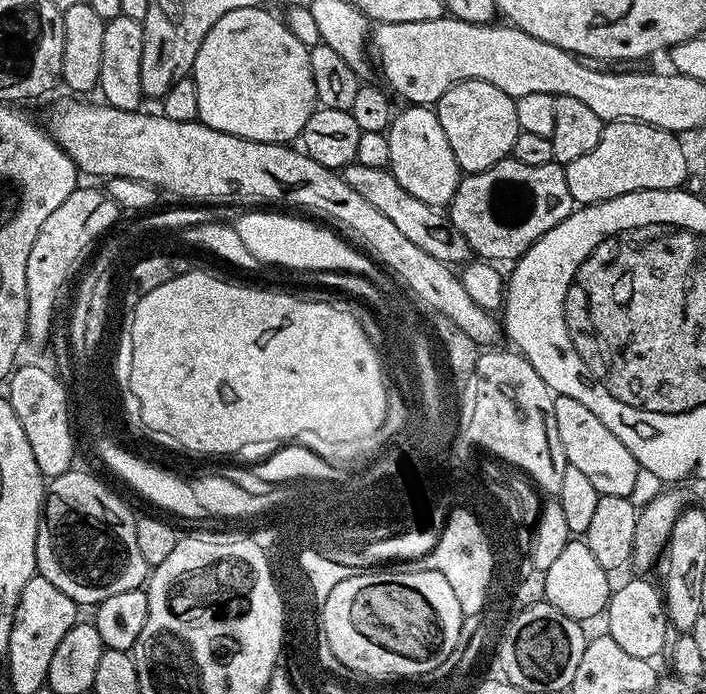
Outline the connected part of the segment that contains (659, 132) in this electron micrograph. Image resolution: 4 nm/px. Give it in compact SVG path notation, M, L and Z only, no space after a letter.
M613 120L605 123L602 138L598 138L598 146L594 146L590 154L582 154L582 158L574 158L574 162L563 165L563 169L566 174L566 186L570 186L573 201L580 206L600 204L604 200L642 190L679 189L683 185L680 183L690 175L677 137L664 128L639 124L636 120Z

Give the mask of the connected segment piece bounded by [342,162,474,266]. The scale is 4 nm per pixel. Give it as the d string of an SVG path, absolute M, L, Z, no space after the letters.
M353 162L343 169L342 175L346 182L350 182L350 186L354 186L357 194L362 194L366 202L371 202L380 213L386 214L386 218L390 218L390 222L394 222L394 226L398 226L398 230L406 234L410 242L414 242L414 246L426 250L426 254L434 254L434 258L449 266L464 266L473 259L472 248L466 238L462 238L460 231L452 227L447 211L441 210L435 204L427 204L414 198L414 194L407 192L388 168L362 166Z

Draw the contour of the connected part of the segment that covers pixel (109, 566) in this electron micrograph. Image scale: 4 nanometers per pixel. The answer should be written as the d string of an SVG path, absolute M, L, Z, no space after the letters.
M76 471L63 472L61 476L53 476L47 481L44 506L40 514L40 529L36 535L36 571L39 576L46 578L46 582L54 582L54 586L58 586L58 590L62 590L62 594L66 594L71 600L76 601L77 605L89 604L89 606L95 606L101 604L106 598L111 598L114 594L122 594L126 590L141 587L147 581L150 569L146 558L142 558L142 553L138 550L138 538L134 534L134 526L136 525L134 512L131 512L98 477L91 476L88 472Z

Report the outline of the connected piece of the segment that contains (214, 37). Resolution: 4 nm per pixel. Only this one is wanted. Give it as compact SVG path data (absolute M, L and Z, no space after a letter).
M264 6L232 9L229 13L223 14L222 18L218 18L214 26L210 28L209 33L202 39L202 46L198 49L190 76L191 79L195 80L196 89L198 90L199 123L210 126L219 132L234 134L235 136L241 136L254 142L262 142L263 144L288 144L299 137L300 131L304 129L306 122L310 118L310 114L315 112L318 107L316 91L314 90L314 74L310 70L309 48L302 42L298 42L298 38L294 38L294 34L290 34L287 23L281 17L279 20L274 13L267 12L266 9L267 7Z

